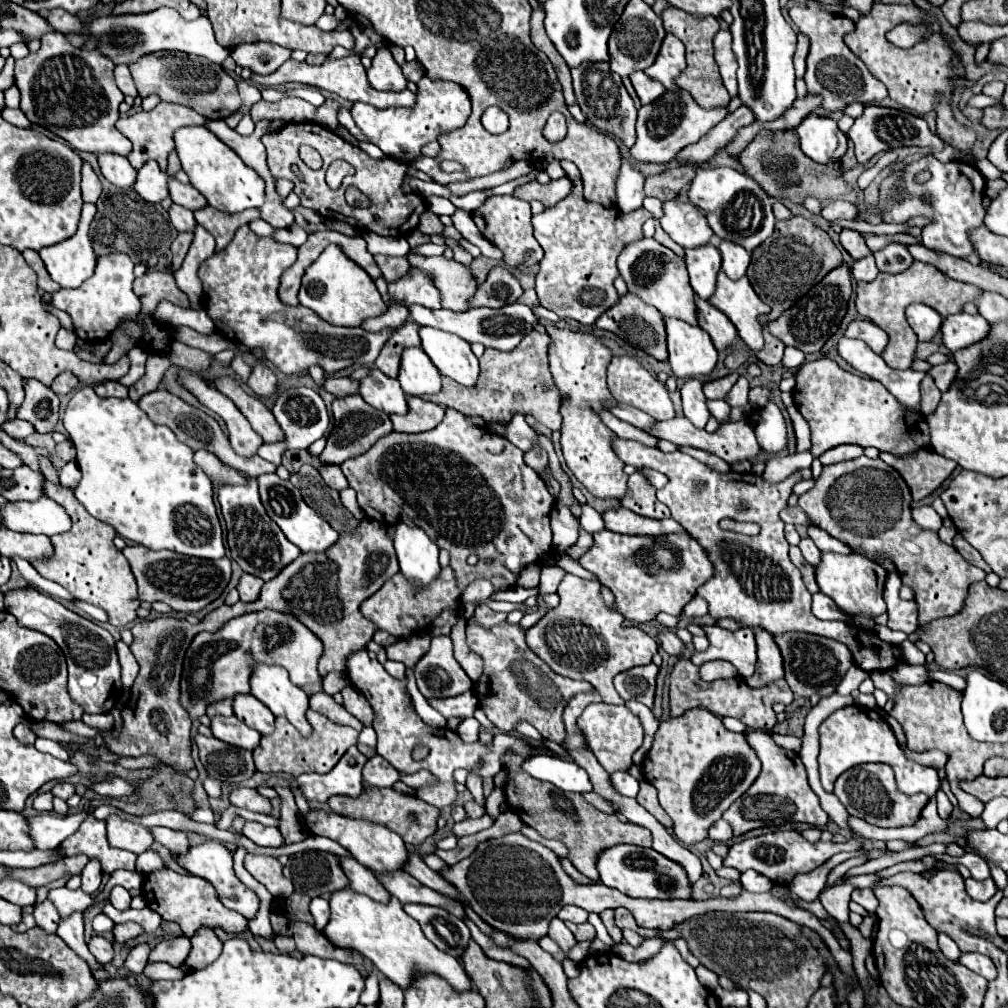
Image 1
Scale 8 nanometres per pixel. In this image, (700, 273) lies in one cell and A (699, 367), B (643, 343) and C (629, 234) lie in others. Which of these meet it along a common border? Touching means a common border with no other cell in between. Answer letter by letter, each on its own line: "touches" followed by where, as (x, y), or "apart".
A: apart
B: apart
C: apart

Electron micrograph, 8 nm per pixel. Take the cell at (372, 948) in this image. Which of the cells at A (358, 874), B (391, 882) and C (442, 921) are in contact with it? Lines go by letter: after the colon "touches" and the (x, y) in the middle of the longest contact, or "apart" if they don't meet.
A: touches (368, 896)
B: touches (397, 898)
C: touches (425, 936)

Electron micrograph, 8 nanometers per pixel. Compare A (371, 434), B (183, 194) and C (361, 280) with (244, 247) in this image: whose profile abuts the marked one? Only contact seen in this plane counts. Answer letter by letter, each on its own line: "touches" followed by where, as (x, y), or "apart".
A: apart
B: apart
C: touches (326, 320)

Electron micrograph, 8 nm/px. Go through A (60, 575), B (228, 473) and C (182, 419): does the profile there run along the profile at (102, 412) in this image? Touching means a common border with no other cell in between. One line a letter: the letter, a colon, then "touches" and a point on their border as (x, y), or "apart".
A: touches (92, 514)
B: touches (202, 469)
C: touches (166, 426)

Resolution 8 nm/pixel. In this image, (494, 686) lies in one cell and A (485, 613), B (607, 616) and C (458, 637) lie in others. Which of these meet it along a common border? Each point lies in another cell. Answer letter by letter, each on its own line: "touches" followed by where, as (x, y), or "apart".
A: touches (486, 627)
B: touches (551, 668)
C: touches (473, 652)

